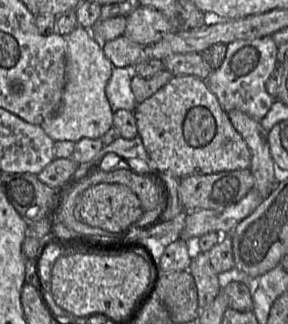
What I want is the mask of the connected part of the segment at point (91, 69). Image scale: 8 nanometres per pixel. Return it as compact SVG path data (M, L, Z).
M78 26L66 40L65 86L61 105L51 117L45 119L40 127L54 141L77 142L82 138L98 139L113 126L113 111L105 95L105 87L111 77L114 66L106 57L103 46L106 42L97 42L89 29Z

